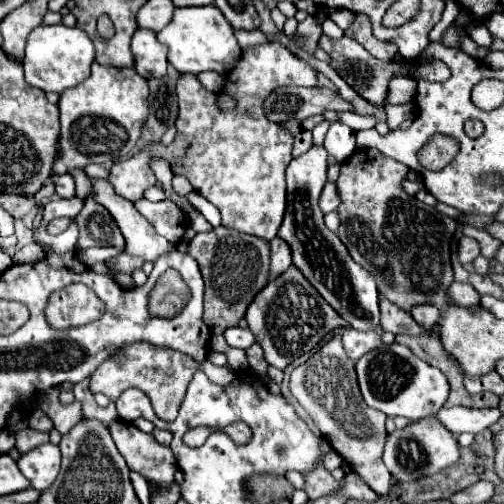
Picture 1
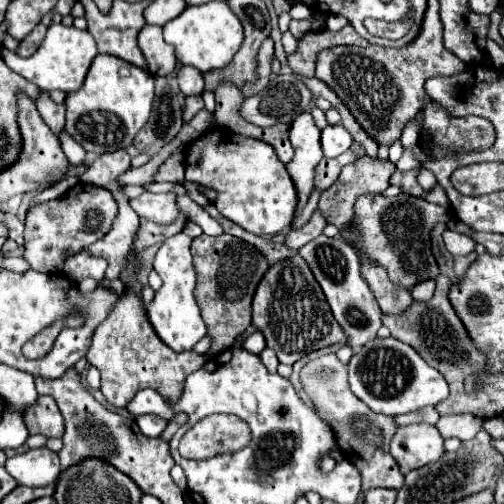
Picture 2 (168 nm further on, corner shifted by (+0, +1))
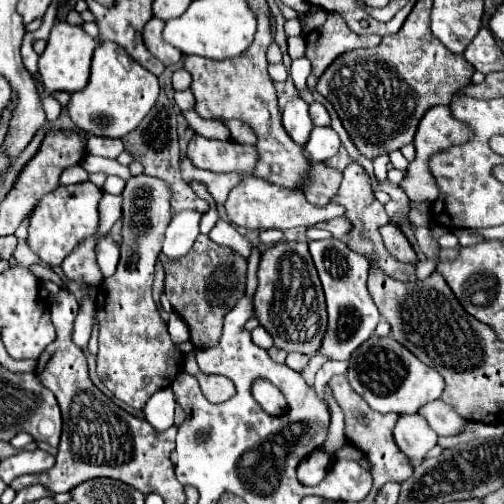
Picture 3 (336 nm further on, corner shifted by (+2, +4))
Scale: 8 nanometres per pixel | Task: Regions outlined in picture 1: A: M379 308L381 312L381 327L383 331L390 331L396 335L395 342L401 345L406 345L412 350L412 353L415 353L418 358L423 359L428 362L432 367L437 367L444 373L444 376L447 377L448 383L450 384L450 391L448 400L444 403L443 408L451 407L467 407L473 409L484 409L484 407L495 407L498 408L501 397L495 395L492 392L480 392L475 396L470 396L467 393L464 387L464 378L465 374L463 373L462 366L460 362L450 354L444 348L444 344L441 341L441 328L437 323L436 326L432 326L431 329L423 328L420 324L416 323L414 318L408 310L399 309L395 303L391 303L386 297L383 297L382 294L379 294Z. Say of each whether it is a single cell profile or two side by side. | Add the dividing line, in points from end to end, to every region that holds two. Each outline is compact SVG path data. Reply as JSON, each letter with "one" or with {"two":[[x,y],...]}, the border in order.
{"A":{"two":[[425,328],[416,335],[395,334]]}}

